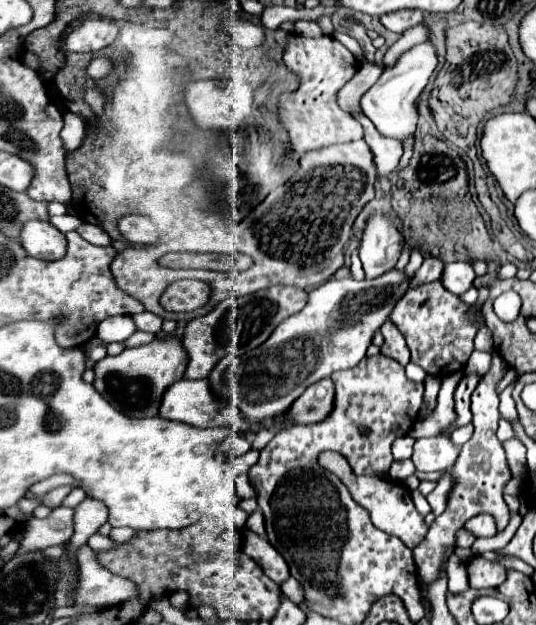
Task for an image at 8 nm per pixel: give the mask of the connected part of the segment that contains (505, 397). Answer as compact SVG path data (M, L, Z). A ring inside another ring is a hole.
M509 384L503 392L501 392L501 406L499 406L499 412L501 412L501 418L503 420L509 420L509 422L515 422L517 420L517 410L515 410L515 402L511 398L511 392L513 392L513 386L515 384Z

